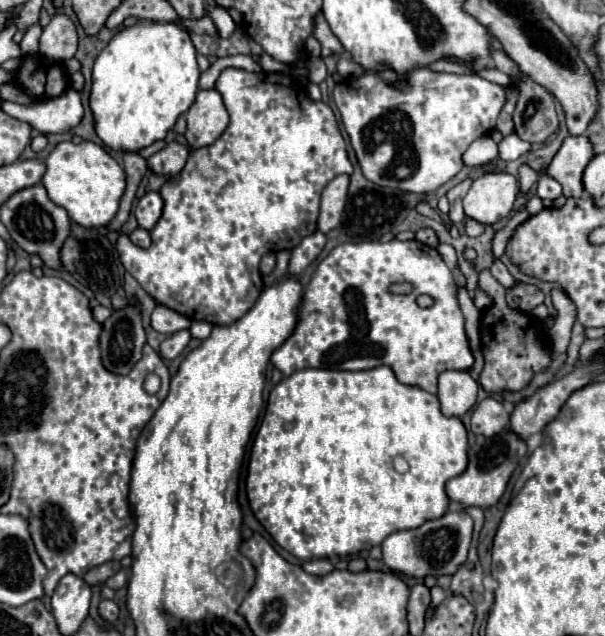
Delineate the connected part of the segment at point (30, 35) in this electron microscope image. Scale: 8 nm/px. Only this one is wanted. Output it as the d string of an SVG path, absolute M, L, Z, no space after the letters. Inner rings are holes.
M34 24L30 30L26 30L24 40L20 42L20 50L22 50L24 58L38 54L38 38L40 38L40 34L42 34L40 24Z

